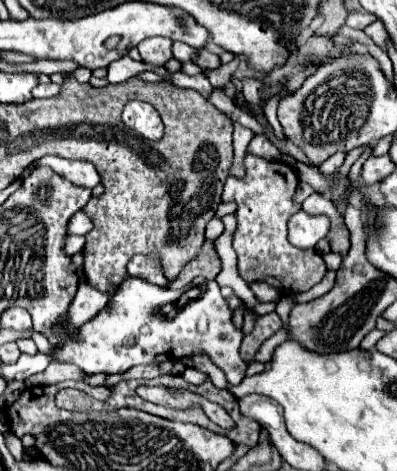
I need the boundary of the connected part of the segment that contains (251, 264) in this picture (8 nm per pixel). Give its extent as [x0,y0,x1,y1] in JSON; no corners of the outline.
[222,152,328,292]

